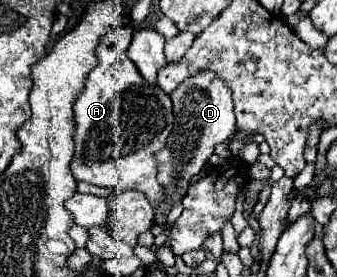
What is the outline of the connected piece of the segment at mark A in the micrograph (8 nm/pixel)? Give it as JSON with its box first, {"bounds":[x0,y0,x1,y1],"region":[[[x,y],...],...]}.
{"bounds":[70,27,172,225],"region":[[[118,27],[100,39],[96,47],[96,67],[86,75],[82,95],[74,103],[74,157],[70,163],[70,171],[76,181],[86,181],[98,187],[114,187],[118,191],[138,189],[148,195],[148,201],[154,207],[154,221],[164,225],[166,215],[158,207],[162,199],[162,185],[156,181],[156,159],[154,153],[166,145],[166,139],[172,131],[172,101],[170,95],[160,91],[158,85],[150,85],[142,79],[136,65],[128,59],[126,49],[132,39],[132,27]]]}

